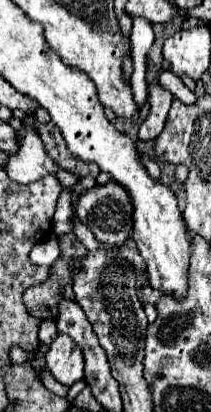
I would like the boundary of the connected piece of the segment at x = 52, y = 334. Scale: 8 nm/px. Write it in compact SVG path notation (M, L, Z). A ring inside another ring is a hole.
M41 321L41 331L39 331L39 341L41 341L41 345L49 345L55 337L59 335L59 331L57 331L57 325L55 325L55 321Z

